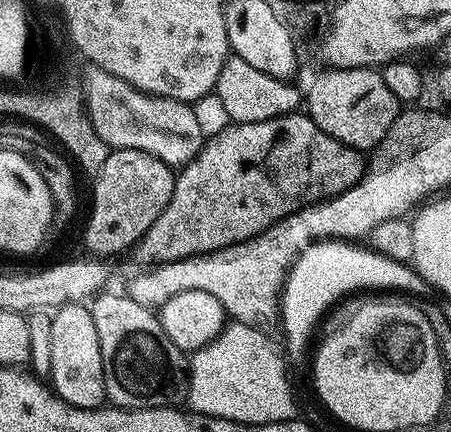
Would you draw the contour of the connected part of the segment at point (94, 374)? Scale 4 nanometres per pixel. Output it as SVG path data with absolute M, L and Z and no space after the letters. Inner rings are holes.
M64 304L51 314L50 323L50 367L51 388L57 397L74 407L99 409L106 401L106 379L102 367L102 347L98 347L98 331L94 328L94 315L87 304Z

